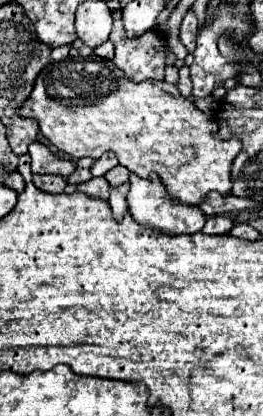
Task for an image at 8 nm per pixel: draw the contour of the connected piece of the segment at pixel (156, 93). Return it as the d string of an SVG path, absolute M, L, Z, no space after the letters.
M94 53L90 57L66 57L62 61L52 61L50 65L46 65L46 69L42 69L42 73L36 77L30 97L18 111L20 117L34 119L40 127L40 133L58 151L68 153L74 159L100 159L102 153L114 151L120 165L124 165L138 177L148 179L150 173L158 173L168 193L180 203L198 205L212 189L230 193L230 167L234 157L240 153L242 143L236 137L228 141L218 139L216 121L206 119L206 113L202 113L190 99L184 99L178 93L176 85L170 85L166 81L132 83L112 61L100 59Z

